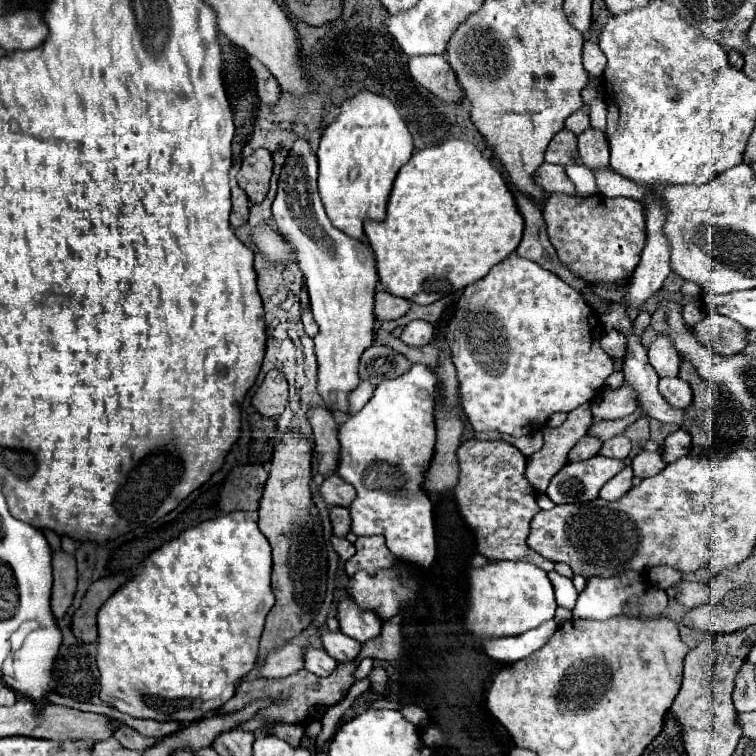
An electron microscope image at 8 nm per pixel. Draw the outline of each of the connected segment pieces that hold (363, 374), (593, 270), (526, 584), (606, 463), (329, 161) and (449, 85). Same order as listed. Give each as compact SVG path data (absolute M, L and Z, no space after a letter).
M372 344L360 358L360 380L368 380L376 386L386 378L400 376L404 370L408 370L408 366L410 362L402 354L380 344Z
M552 194L542 214L558 258L576 276L584 278L588 284L594 280L626 280L632 276L644 248L644 214L638 200L606 198L602 194L592 198Z
M494 562L470 570L470 608L466 626L478 638L518 636L554 618L556 600L544 570L530 562Z
M602 454L582 462L568 462L552 480L546 496L554 504L572 504L594 500L602 486L612 480L622 468L624 460L606 458Z
M360 90L344 100L340 114L324 128L318 146L318 188L332 224L366 242L362 222L368 218L384 220L394 178L410 160L412 150L412 134L386 96Z
M410 56L410 76L444 102L460 102L460 84L444 56Z

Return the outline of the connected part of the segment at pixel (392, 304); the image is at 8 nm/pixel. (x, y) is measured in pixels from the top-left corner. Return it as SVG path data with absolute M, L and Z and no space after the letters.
M378 290L374 294L376 320L396 320L396 318L404 316L408 308L410 308L410 302L406 298L398 298L398 296L392 296L392 294L382 292L382 290Z

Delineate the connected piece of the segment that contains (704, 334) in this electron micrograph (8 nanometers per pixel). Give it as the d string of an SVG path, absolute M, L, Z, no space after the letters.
M706 314L694 326L694 336L722 356L734 356L746 346L746 330L722 314Z

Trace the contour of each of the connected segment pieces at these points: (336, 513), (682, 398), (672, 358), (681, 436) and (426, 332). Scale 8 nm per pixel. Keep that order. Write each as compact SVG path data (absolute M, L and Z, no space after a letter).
M330 508L330 522L336 536L344 538L350 532L350 514L348 508Z
M660 378L660 394L664 394L664 398L672 402L672 406L682 410L692 402L690 384L682 378Z
M656 334L648 348L648 358L658 376L678 376L678 350L666 334Z
M686 430L672 432L664 442L664 460L670 464L670 462L686 456L690 452L690 444L692 444L692 438Z
M412 320L404 330L400 340L408 346L424 346L430 344L434 338L434 326L424 320Z

